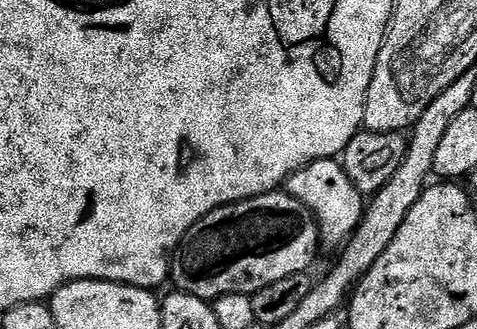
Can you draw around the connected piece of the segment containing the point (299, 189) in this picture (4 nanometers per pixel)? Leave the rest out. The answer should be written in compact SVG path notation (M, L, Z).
M336 158L314 160L304 168L299 168L293 176L288 177L286 191L298 202L302 202L306 210L310 210L316 225L320 228L320 238L325 249L339 249L347 244L358 222L364 216L365 193L359 192L354 182L350 182L343 163Z

